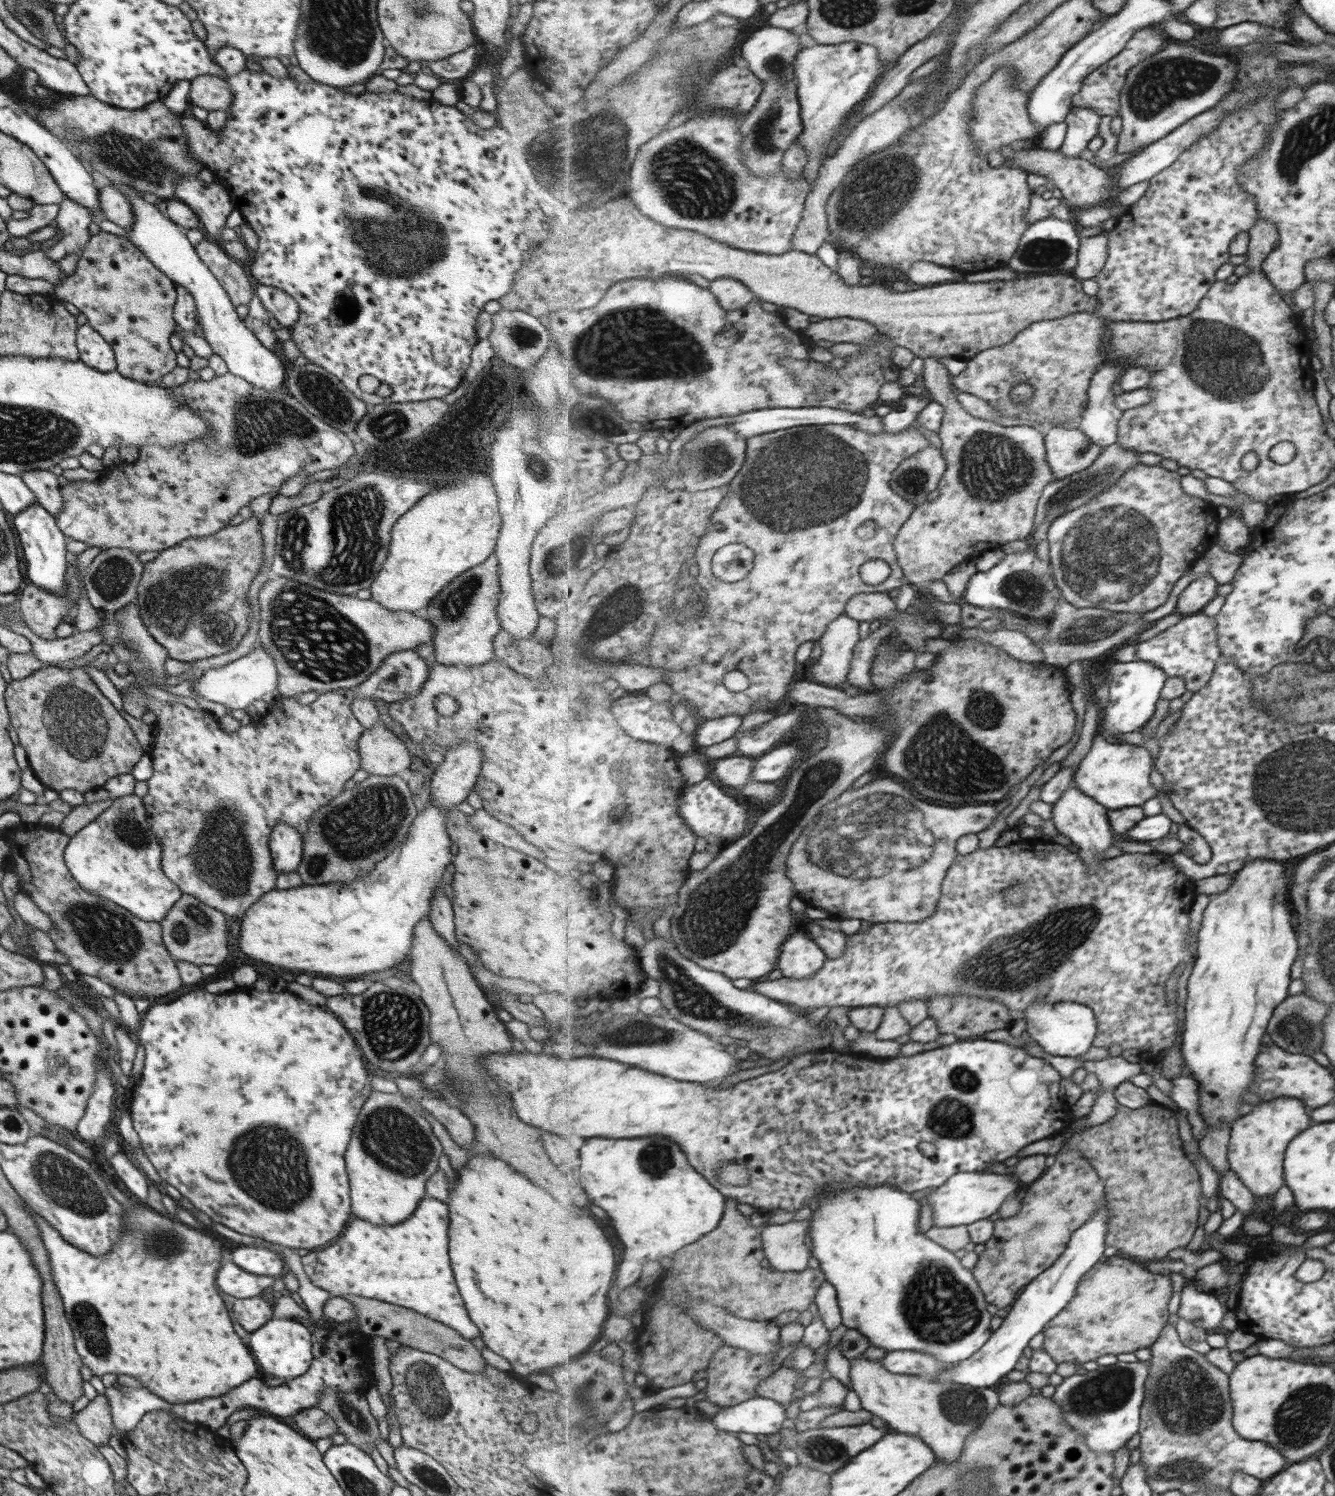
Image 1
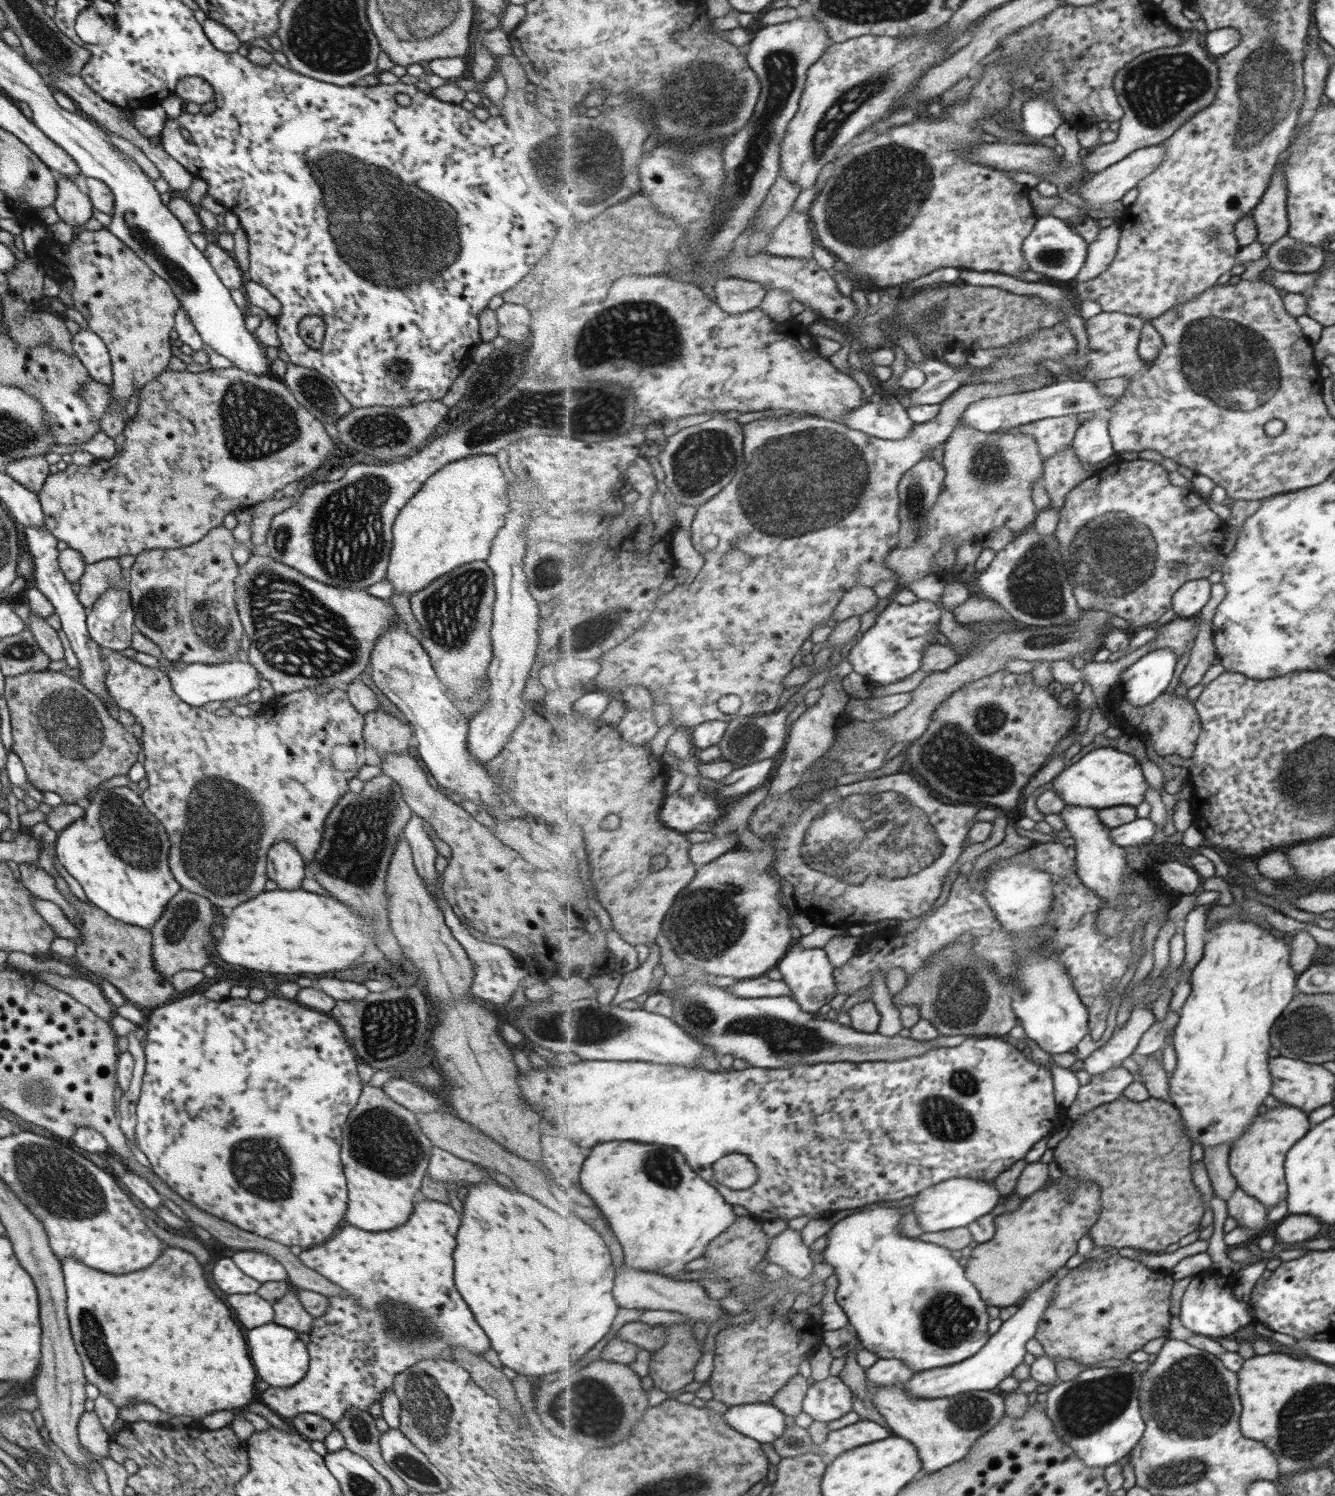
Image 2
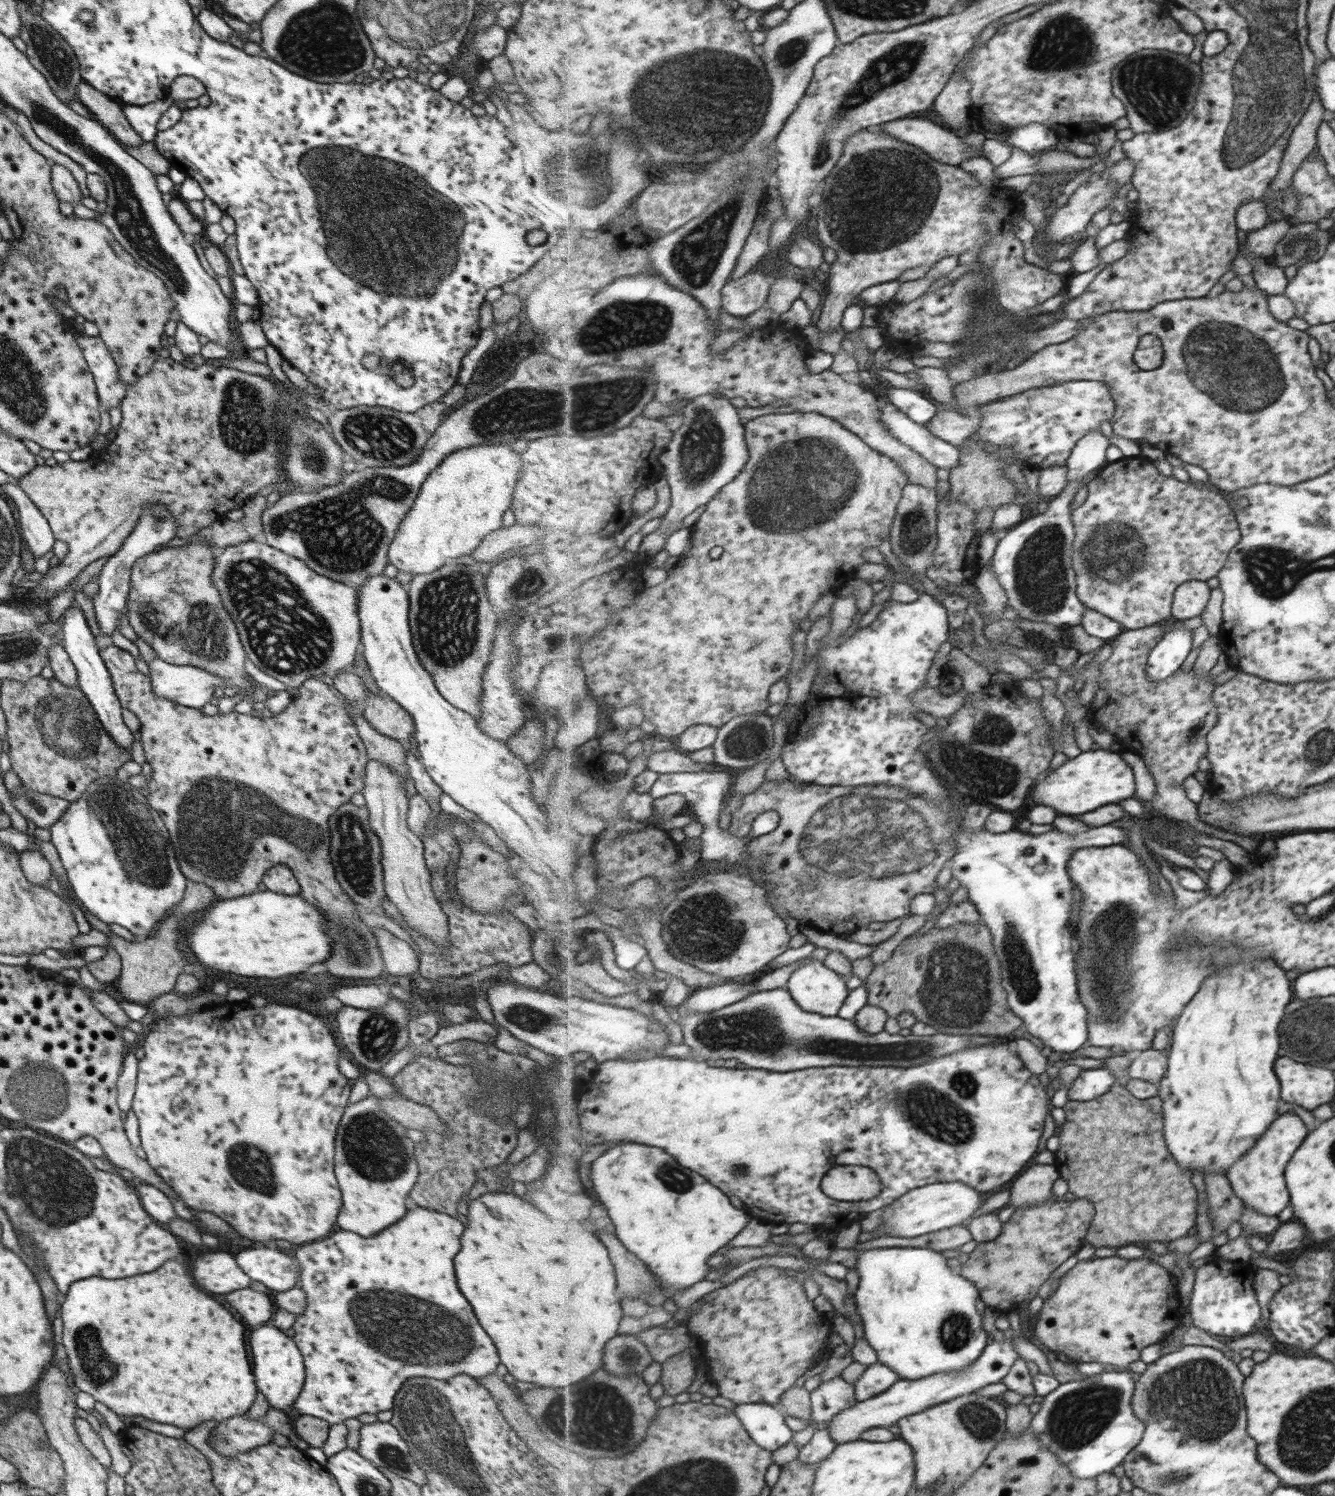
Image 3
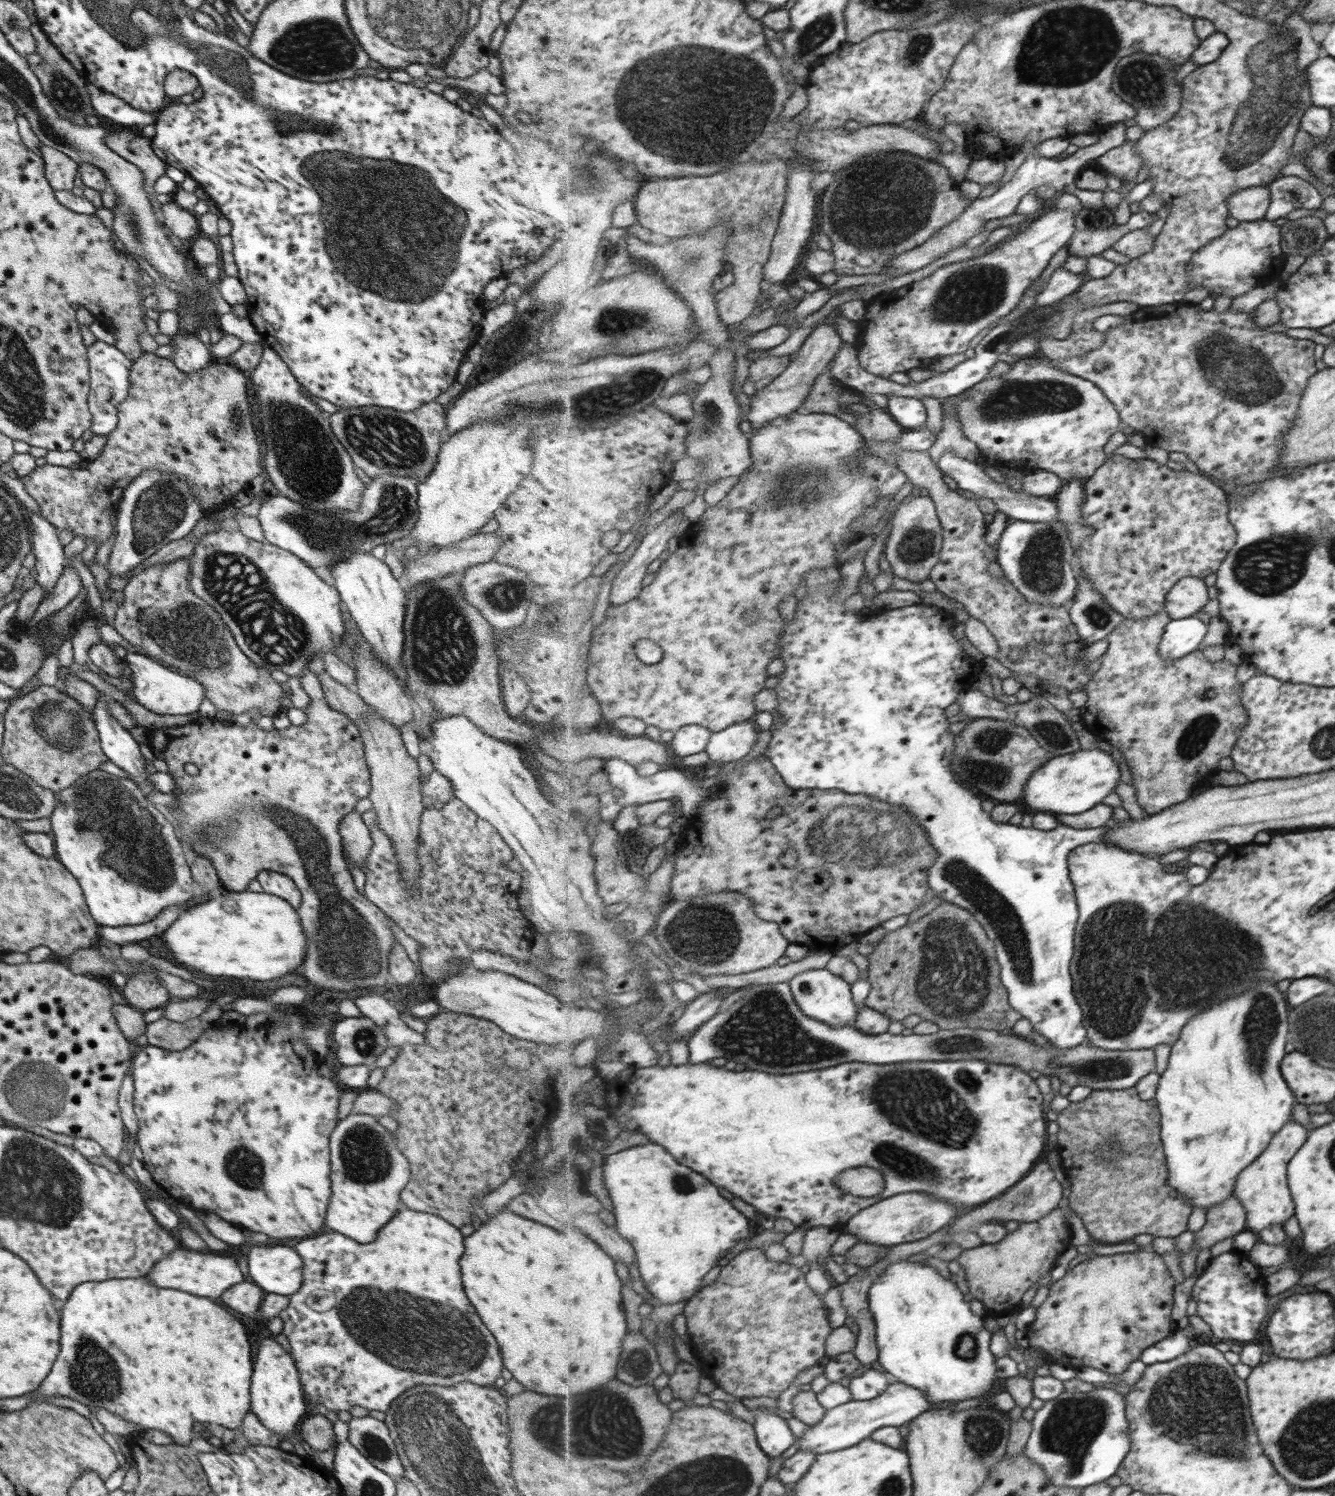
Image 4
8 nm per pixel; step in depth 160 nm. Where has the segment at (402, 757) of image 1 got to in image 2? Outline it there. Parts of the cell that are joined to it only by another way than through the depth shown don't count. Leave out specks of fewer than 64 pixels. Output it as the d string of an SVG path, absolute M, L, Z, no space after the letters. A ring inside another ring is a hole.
M378 709L364 715L363 738L379 756L407 752L413 728Z

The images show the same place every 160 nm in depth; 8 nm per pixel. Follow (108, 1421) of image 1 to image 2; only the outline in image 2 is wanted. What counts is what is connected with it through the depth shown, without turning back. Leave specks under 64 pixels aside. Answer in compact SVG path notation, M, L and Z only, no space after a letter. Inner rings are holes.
M84 1411L77 1422L81 1446L98 1458L109 1457L109 1446L113 1439L105 1430L95 1411Z

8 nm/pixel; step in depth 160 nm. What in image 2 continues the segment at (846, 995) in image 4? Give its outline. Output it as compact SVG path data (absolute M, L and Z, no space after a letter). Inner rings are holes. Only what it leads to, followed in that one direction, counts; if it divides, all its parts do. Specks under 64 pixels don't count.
M796 943L778 968L784 973L785 982L790 984L795 999L803 1006L804 1010L818 1015L828 1013L830 1002L839 994L839 980L826 949L806 948L804 945Z

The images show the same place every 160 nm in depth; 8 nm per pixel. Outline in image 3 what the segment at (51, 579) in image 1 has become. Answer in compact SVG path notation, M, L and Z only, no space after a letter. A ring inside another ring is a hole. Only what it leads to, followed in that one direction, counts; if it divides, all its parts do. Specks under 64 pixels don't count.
M74 604L69 606L63 614L63 623L60 624L60 627L62 630L61 644L77 670L77 687L90 702L102 728L110 739L114 739L122 748L130 749L135 740L133 732L123 722L122 706L116 697L110 671L100 656L95 634L91 631L83 610L75 607Z

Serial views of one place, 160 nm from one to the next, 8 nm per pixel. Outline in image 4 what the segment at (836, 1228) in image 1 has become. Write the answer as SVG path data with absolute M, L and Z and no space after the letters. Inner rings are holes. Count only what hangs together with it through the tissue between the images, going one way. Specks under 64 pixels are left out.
M907 1259L893 1263L871 1288L869 1299L877 1323L878 1344L881 1350L879 1360L888 1372L899 1379L900 1383L906 1383L914 1386L914 1388L923 1390L932 1402L962 1402L962 1400L970 1400L970 1398L984 1398L985 1400L990 1395L994 1395L992 1390L996 1388L996 1380L999 1378L999 1367L998 1357L991 1349L993 1341L992 1331L985 1324L985 1316L976 1316L976 1312L972 1310L972 1304L966 1300L966 1294L960 1290L960 1286L942 1276L938 1272L938 1268L925 1264L924 1261L910 1262Z

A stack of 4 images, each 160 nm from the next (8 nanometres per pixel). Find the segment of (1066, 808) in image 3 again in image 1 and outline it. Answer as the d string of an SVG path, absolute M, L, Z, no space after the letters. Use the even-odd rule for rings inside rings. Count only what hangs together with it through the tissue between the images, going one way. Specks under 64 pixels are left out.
M1099 732L1087 757L1081 762L1075 776L1075 784L1086 794L1094 796L1111 810L1126 809L1131 806L1144 806L1159 793L1152 785L1154 754L1144 746L1118 743L1102 736Z

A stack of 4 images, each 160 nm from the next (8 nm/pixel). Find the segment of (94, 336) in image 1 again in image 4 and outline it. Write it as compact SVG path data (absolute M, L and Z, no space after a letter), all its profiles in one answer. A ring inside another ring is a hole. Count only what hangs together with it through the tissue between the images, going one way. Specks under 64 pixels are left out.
M95 341L87 348L87 362L89 363L90 392L87 405L92 413L91 427L94 435L110 434L118 424L117 410L119 404L128 396L130 390L130 373L133 362L126 355L122 355L114 345Z

